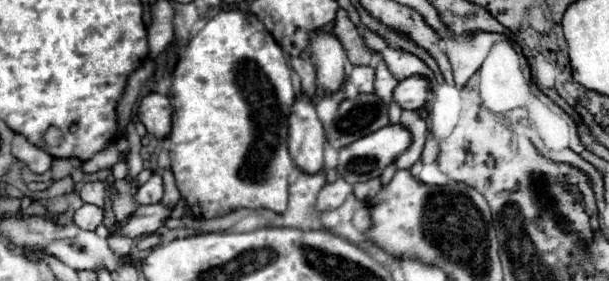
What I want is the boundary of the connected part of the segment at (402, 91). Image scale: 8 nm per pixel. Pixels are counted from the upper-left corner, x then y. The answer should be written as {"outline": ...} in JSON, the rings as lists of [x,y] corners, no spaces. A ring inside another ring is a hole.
{"outline":[[[411,75],[395,87],[393,99],[403,109],[419,109],[425,105],[429,91],[431,91],[431,81],[425,75]]]}

